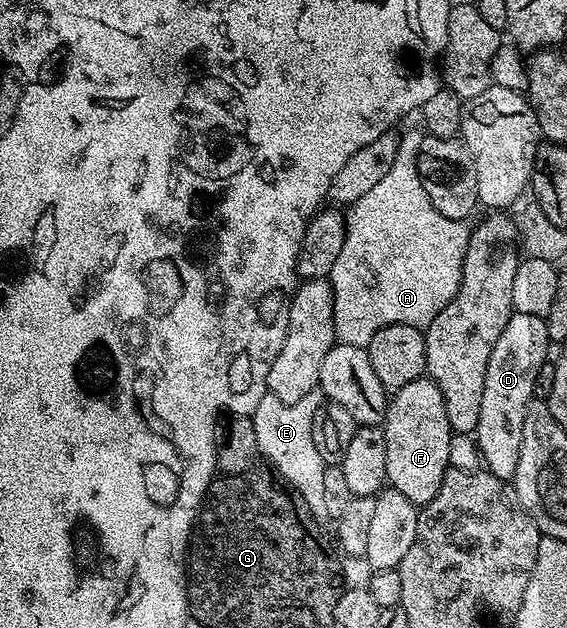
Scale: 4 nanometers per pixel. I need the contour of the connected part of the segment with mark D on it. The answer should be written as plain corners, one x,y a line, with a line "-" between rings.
512,311
497,342
493,342
489,366
485,366
481,416
477,418
473,433
473,439
479,443
479,452
487,463
484,464
486,471
505,481
510,481
517,470
517,458
521,454
521,426
525,424
525,410
527,403
533,399
533,382
542,364
540,317

